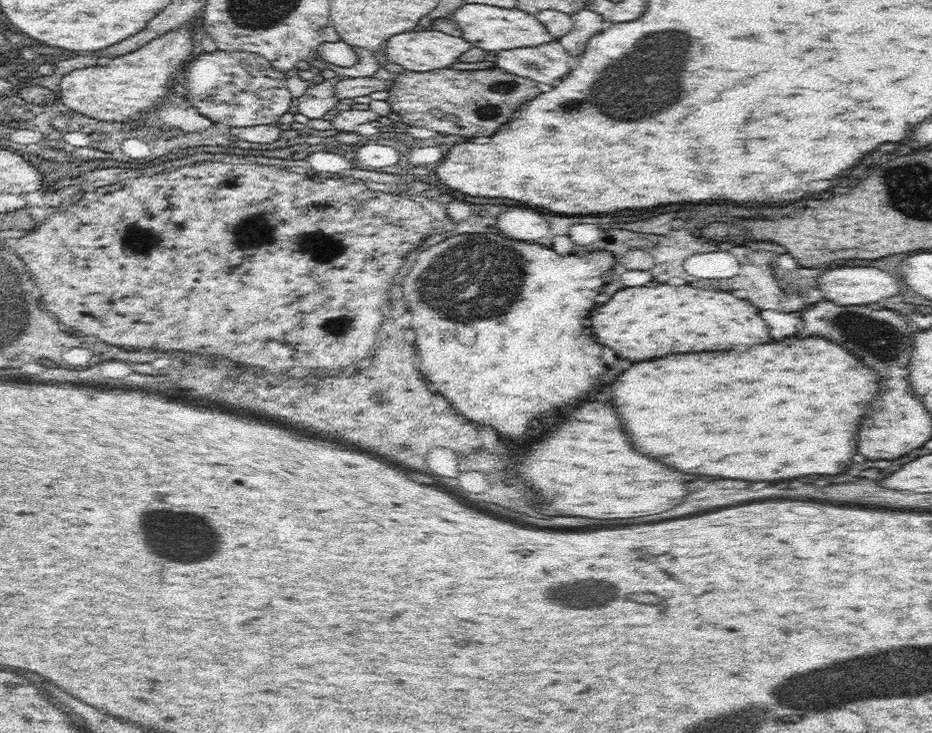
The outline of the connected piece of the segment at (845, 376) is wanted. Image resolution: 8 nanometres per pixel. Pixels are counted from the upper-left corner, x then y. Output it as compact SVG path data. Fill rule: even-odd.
M784 338L780 342L760 344L758 350L746 350L746 352L690 352L680 356L666 356L650 362L640 362L630 366L614 384L614 408L620 416L624 432L632 438L636 450L642 454L654 456L662 460L664 464L674 464L680 472L692 472L692 474L710 474L710 476L722 476L722 478L744 478L744 480L782 480L782 478L798 478L808 474L840 474L852 464L852 456L858 450L858 430L860 420L868 410L868 402L878 394L880 390L880 376L866 366L860 358L852 356L848 350L844 350L836 342L828 342L826 338ZM770 454L772 458L778 458L780 466L770 468Z

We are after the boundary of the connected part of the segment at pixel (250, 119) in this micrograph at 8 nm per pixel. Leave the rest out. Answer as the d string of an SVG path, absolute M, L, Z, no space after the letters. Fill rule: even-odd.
M236 50L204 51L187 61L182 69L185 74L183 86L188 89L186 100L213 123L241 127L274 124L291 107L293 96L288 91L287 76L263 56Z

